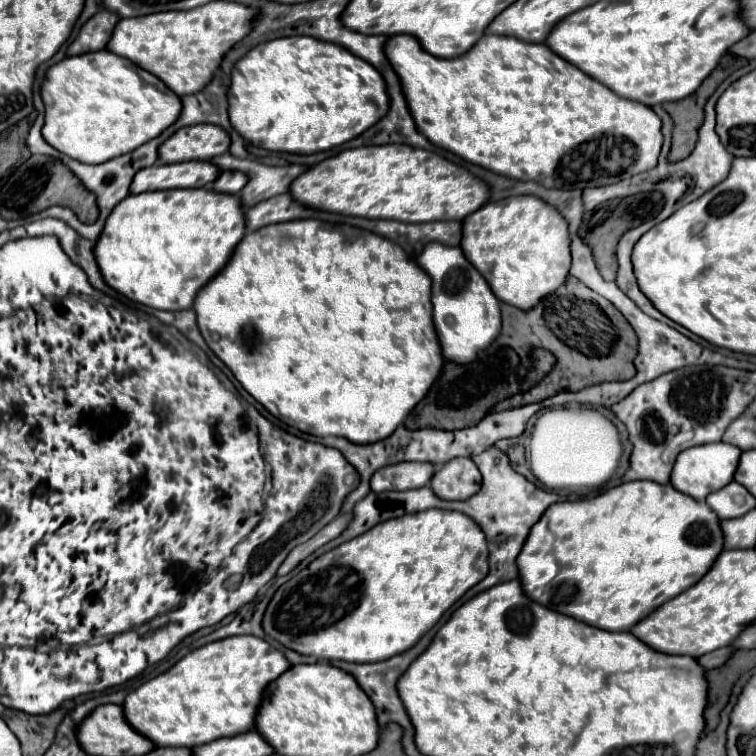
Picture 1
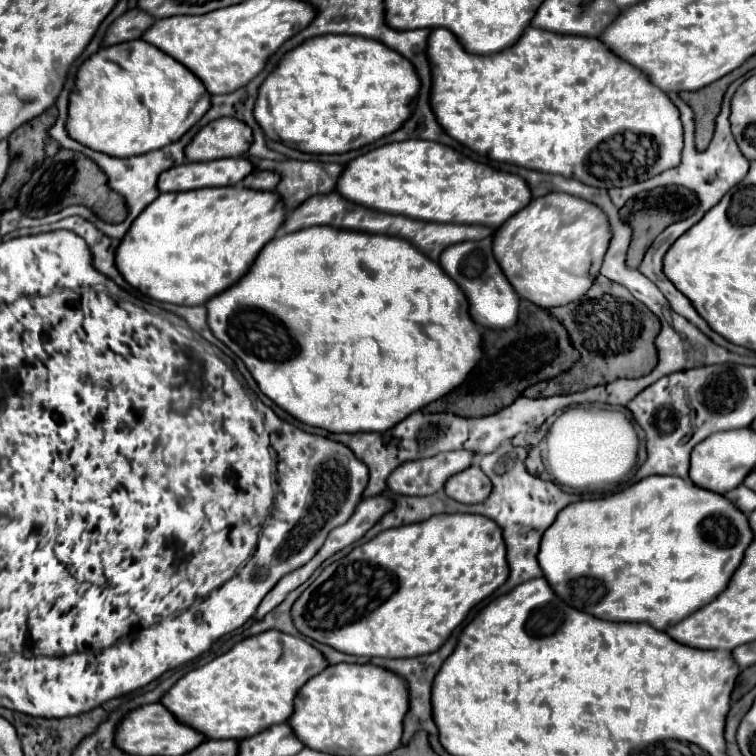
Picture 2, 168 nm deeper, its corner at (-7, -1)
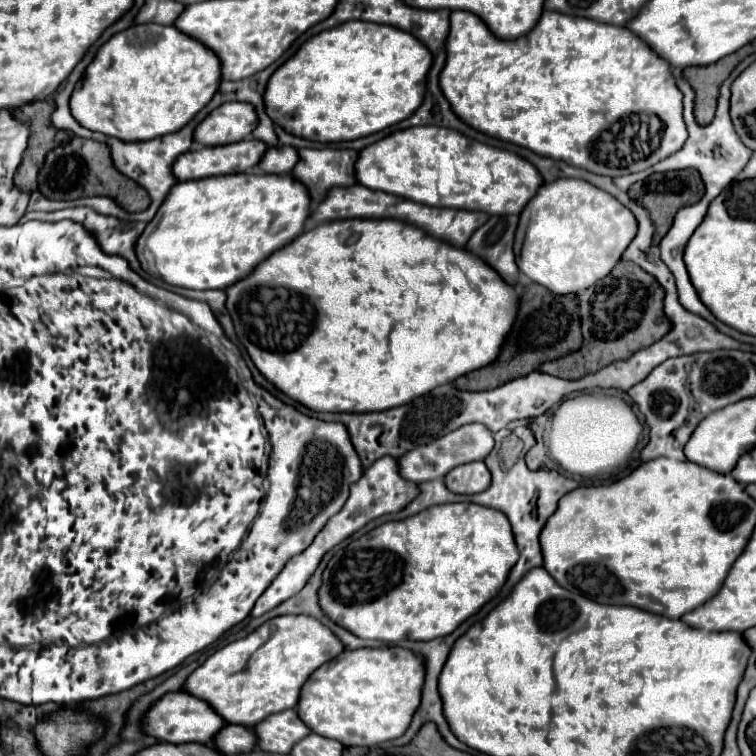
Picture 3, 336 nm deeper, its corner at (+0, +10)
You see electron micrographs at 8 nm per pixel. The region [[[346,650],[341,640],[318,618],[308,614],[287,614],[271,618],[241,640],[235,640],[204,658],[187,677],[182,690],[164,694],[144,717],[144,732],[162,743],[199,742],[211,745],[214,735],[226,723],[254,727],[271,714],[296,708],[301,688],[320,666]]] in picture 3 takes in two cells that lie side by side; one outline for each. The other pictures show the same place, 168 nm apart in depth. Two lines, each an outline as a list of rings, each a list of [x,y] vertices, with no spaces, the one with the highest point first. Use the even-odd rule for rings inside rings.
[[[287,614],[271,618],[241,640],[235,640],[204,658],[187,677],[182,690],[208,702],[226,723],[254,727],[271,714],[296,708],[301,688],[320,666],[346,650],[341,640],[318,618],[308,614]]]
[[[185,690],[164,694],[144,717],[144,732],[158,738],[162,743],[199,742],[211,745],[214,735],[224,726],[226,726],[226,721],[208,702],[202,698],[196,698]]]

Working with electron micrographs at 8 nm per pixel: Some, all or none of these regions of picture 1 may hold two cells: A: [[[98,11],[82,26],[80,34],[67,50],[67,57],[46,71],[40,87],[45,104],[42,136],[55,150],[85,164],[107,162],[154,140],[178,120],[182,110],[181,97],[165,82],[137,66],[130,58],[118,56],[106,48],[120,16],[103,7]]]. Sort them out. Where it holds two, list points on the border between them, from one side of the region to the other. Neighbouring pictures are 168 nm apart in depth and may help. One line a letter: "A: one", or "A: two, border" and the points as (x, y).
A: two, border (105, 47), (86, 51), (67, 56)

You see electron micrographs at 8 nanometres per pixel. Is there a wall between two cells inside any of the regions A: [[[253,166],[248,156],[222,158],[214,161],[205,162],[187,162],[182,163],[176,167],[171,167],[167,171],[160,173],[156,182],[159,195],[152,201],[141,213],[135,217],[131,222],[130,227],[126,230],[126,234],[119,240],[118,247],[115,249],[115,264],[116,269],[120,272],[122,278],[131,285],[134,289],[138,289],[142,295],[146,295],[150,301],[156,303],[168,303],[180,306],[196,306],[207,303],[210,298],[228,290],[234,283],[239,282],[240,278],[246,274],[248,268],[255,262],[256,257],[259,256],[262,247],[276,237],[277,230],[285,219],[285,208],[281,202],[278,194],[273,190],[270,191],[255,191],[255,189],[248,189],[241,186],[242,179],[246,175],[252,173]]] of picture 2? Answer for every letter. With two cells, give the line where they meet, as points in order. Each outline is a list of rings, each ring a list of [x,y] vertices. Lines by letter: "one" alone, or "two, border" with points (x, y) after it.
A: two, border (240, 184), (207, 186), (187, 191), (159, 192)

